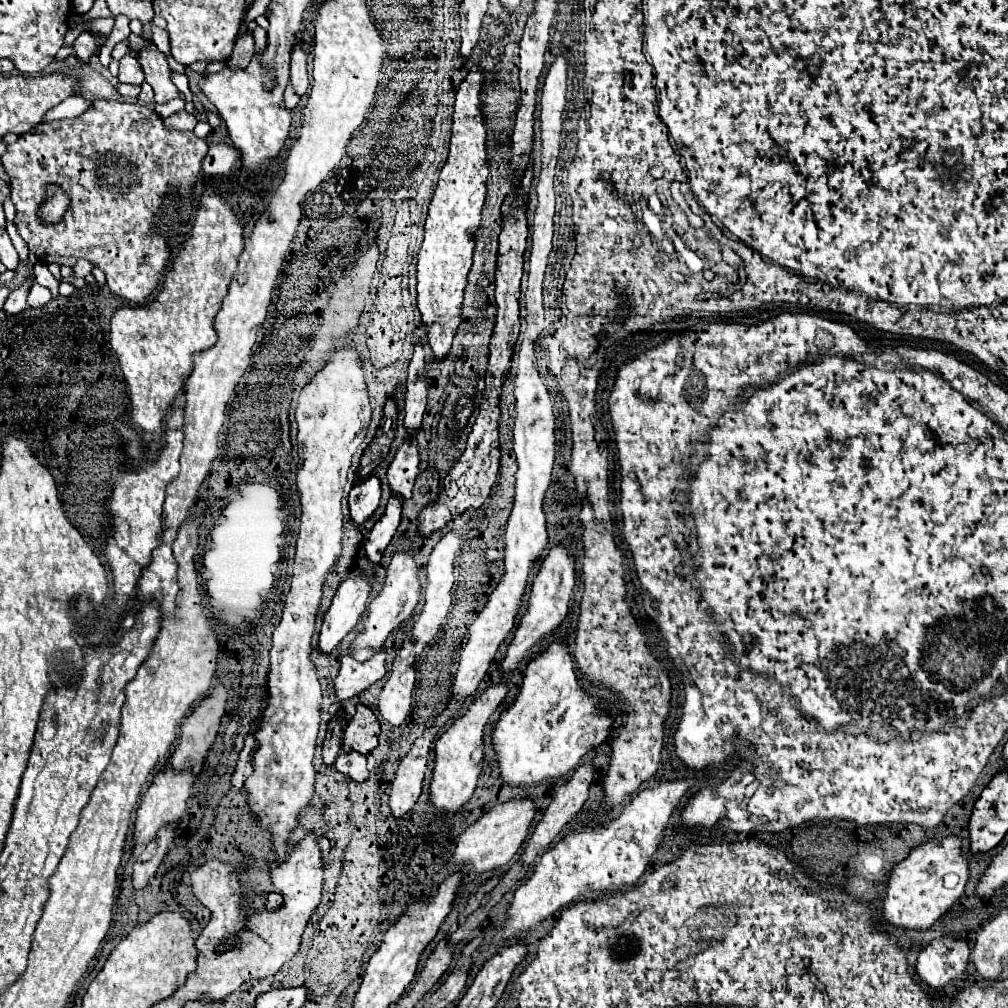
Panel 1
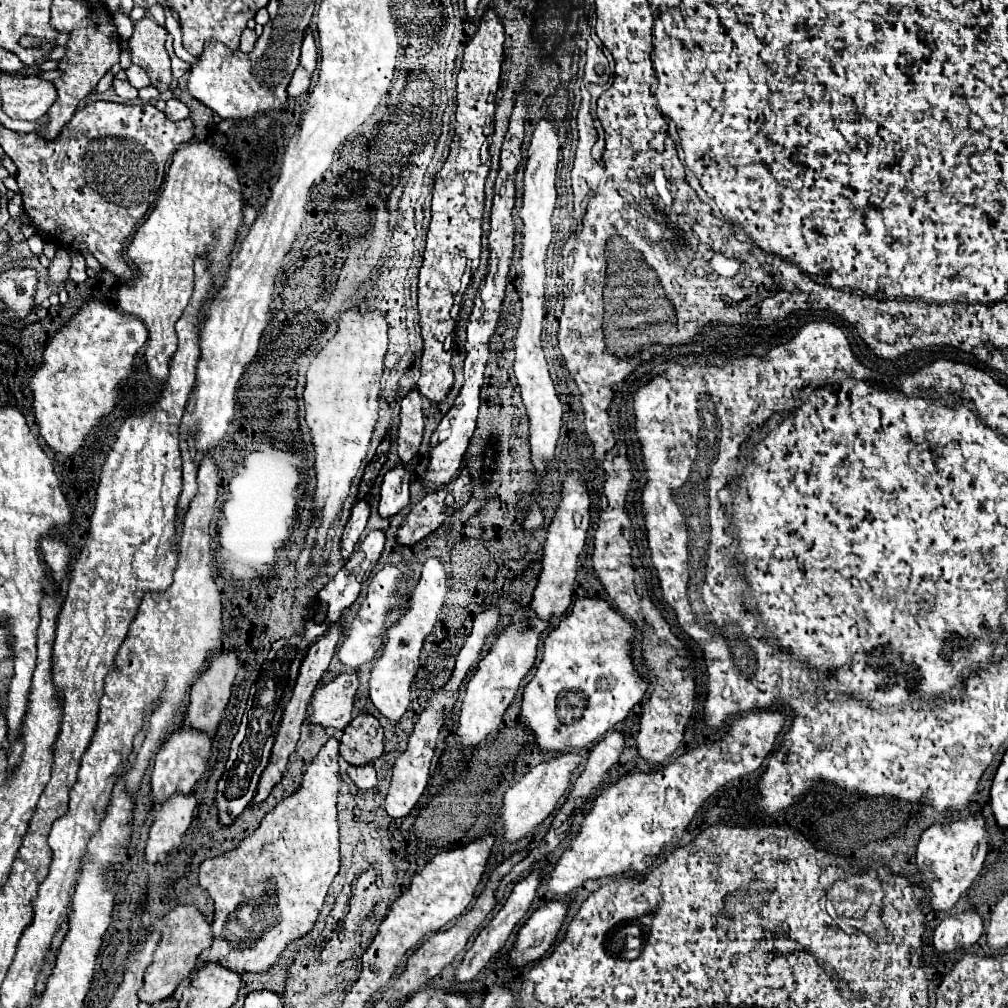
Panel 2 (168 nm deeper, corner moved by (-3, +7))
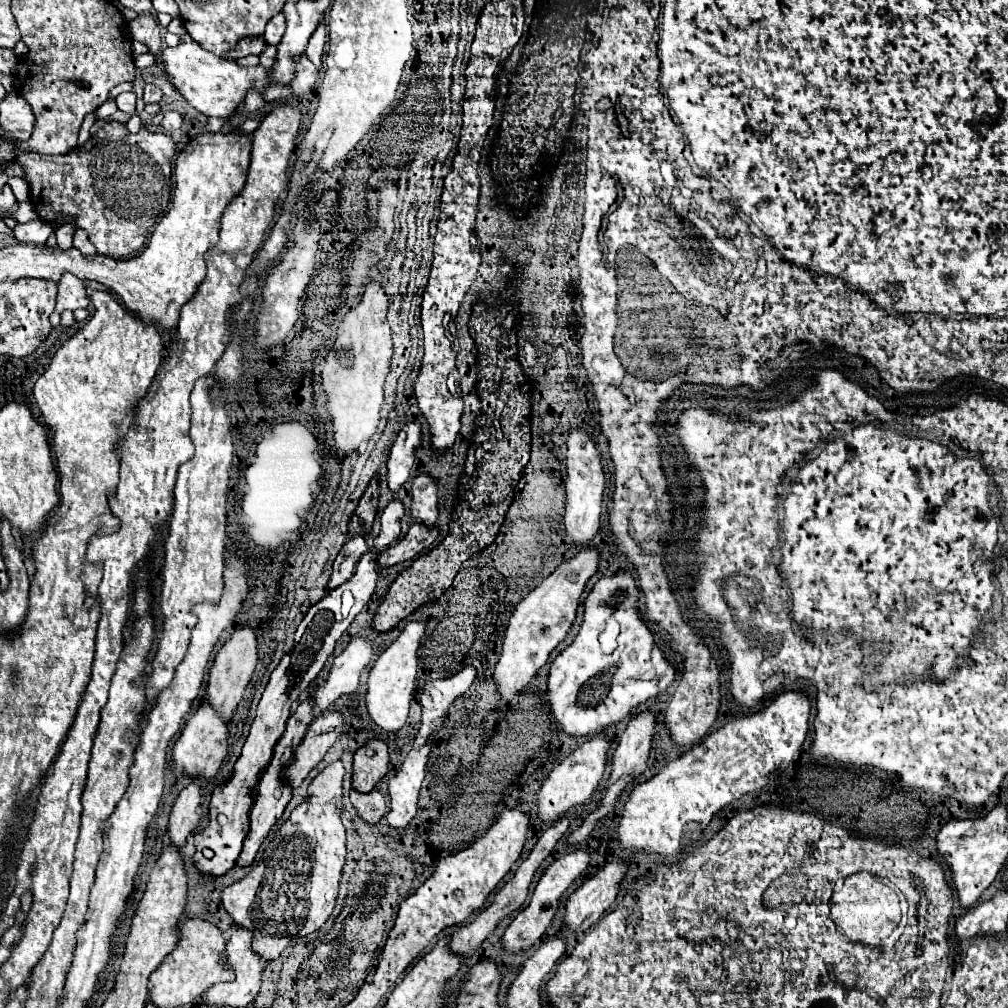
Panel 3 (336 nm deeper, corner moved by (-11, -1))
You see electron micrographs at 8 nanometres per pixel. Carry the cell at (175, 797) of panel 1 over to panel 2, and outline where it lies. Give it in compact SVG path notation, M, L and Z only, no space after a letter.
M180 727L178 731L172 731L154 757L154 771L152 771L152 799L154 799L154 803L164 803L176 791L190 793L192 787L196 785L196 781L206 771L206 763L210 759L210 749L212 749L212 739L208 733L204 733L200 729Z

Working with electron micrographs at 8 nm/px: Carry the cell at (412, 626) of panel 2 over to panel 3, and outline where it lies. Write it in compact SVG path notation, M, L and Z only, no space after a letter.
M412 621L408 623L398 639L378 657L374 663L370 677L368 677L368 693L366 693L366 707L376 725L384 731L398 731L404 727L410 711L410 697L416 689L416 673L418 673L418 651L420 641L426 635L428 621Z

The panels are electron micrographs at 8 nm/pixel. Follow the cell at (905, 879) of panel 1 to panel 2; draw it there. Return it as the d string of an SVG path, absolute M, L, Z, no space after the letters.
M982 813L968 817L964 821L952 821L948 825L930 825L918 843L916 863L920 867L922 879L930 885L930 905L936 911L948 911L960 899L960 895L974 883L982 871L984 859L990 851L990 831Z

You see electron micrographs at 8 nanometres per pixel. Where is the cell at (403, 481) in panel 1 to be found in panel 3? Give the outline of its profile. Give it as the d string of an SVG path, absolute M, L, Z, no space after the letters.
M392 499L388 507L382 513L382 531L374 539L374 547L382 551L386 545L396 541L400 537L400 519L404 515L404 503L398 499Z

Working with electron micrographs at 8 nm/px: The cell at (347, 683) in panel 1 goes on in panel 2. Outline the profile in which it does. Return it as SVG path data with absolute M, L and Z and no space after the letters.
M342 673L332 683L320 687L312 697L312 715L308 717L310 729L312 727L334 727L344 729L352 721L352 697L358 689L358 677L356 673Z

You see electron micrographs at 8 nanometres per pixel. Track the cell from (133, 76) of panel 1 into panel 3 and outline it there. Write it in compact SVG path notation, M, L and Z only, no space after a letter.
M146 83L144 85L144 103L160 103L160 99L162 99L162 91L156 85Z

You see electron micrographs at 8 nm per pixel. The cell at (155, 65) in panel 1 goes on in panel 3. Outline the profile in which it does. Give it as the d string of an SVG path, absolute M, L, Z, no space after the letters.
M142 13L138 15L132 23L130 23L130 35L132 39L138 39L140 43L144 43L150 51L150 55L158 57L160 53L160 45L162 45L162 35L160 35L160 25L158 21L152 17L152 13Z

